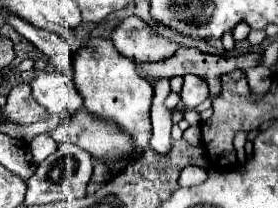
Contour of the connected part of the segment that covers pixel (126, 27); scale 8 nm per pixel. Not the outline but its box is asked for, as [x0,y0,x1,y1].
[112,17,182,63]

